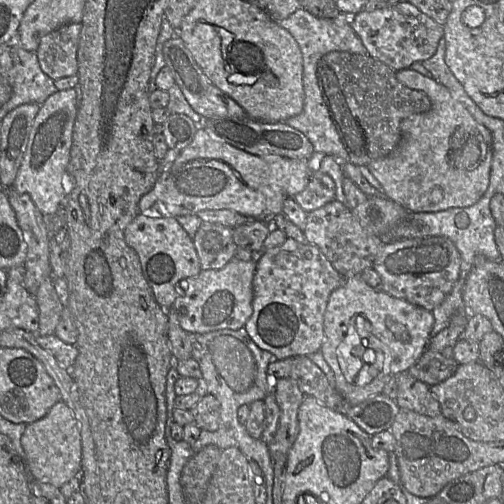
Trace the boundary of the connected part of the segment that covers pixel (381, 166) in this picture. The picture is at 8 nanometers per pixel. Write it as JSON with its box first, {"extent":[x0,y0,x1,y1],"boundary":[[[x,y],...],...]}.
{"extent":[367,68,493,213],"boundary":[[[409,68],[398,70],[395,75],[406,87],[425,93],[431,101],[431,108],[425,113],[413,114],[404,119],[400,126],[400,143],[395,151],[367,165],[381,184],[381,190],[388,199],[400,204],[410,213],[437,212],[475,204],[489,185],[493,155],[491,132],[478,123],[445,86],[434,79]]]}

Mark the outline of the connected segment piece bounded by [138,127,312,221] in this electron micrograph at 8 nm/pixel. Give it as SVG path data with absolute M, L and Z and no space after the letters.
M199 127L193 141L178 153L169 168L161 171L154 187L142 196L139 212L177 218L205 209L231 209L257 220L271 221L282 214L287 198L293 198L307 186L312 173L308 162L309 159L252 155L217 140Z

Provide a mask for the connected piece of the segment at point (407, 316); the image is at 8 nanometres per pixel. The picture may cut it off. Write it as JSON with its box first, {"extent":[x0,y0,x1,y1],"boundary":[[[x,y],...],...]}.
{"extent":[320,276,434,405],"boundary":[[[360,276],[344,277],[342,285],[329,297],[324,314],[324,340],[320,348],[334,373],[336,389],[352,405],[381,394],[390,376],[407,371],[427,349],[434,322],[432,311],[373,288]]]}

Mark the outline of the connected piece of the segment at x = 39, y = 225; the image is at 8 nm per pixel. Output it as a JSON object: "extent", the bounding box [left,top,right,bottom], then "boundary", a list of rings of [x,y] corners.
{"extent":[5,188,52,296],"boundary":[[[8,188],[5,191],[28,245],[24,262],[26,274],[23,285],[34,296],[40,284],[45,279],[52,277],[50,237],[44,217],[30,196],[26,193],[18,193],[13,188]]]}

